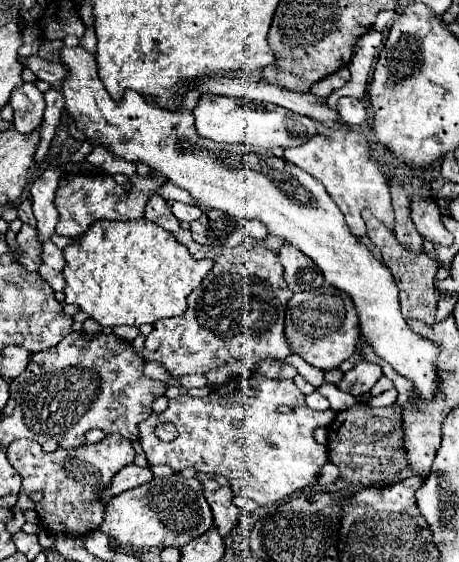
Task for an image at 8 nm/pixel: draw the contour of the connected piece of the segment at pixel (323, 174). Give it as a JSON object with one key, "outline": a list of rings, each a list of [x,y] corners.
{"outline":[[[345,123],[343,131],[335,131],[327,135],[317,133],[307,143],[285,149],[283,157],[285,161],[295,163],[297,167],[301,167],[303,171],[307,171],[309,175],[313,175],[325,185],[327,193],[333,197],[333,201],[343,211],[345,221],[355,237],[365,235],[365,221],[361,217],[363,207],[369,207],[377,219],[381,219],[389,229],[393,229],[395,217],[393,217],[387,177],[381,173],[381,169],[371,159],[371,143],[365,133],[357,131],[357,127]]]}

